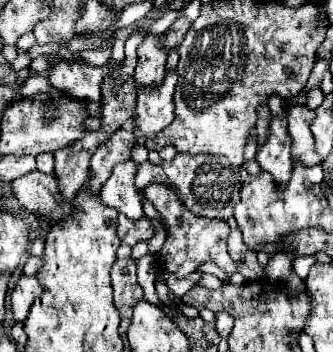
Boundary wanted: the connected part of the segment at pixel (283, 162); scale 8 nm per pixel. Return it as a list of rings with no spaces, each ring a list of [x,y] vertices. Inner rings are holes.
[[[276,118],[270,124],[270,136],[266,144],[256,152],[256,162],[264,172],[270,172],[280,190],[286,188],[292,176],[292,138],[288,134],[286,118]]]

